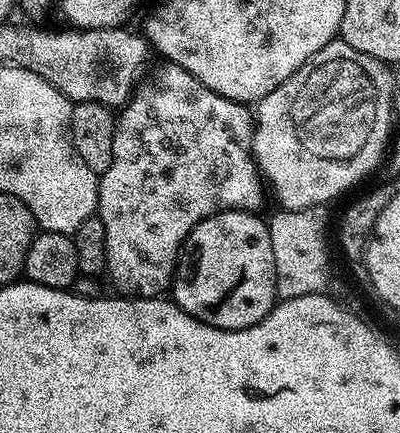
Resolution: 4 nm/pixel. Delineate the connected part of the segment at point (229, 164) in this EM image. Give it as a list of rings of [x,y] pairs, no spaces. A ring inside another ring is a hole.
[[[169,64],[167,68],[161,71],[160,86],[153,93],[148,93],[145,97],[140,98],[137,96],[123,106],[122,112],[124,114],[121,112],[116,122],[112,162],[108,170],[99,174],[98,177],[100,194],[96,207],[100,222],[106,227],[106,259],[108,260],[106,273],[107,276],[112,276],[112,281],[116,284],[115,292],[125,297],[159,297],[167,294],[172,274],[176,271],[176,259],[180,255],[180,247],[197,223],[210,215],[221,213],[224,209],[259,210],[259,205],[264,201],[264,193],[266,197],[265,188],[258,176],[255,158],[252,156],[253,110],[247,104],[231,101],[214,91],[210,91],[210,87],[203,85],[197,77],[190,75],[180,65]]]

